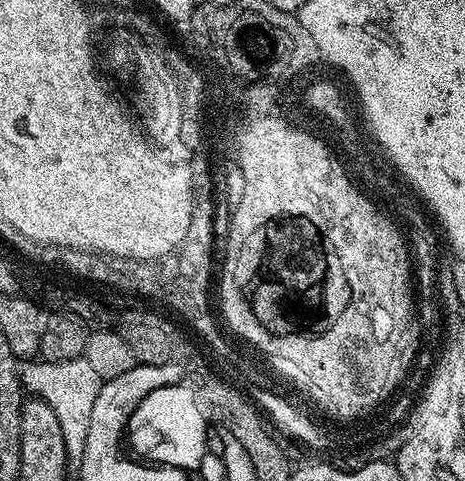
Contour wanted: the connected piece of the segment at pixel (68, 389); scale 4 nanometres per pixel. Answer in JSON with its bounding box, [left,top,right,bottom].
[29,361,103,460]

